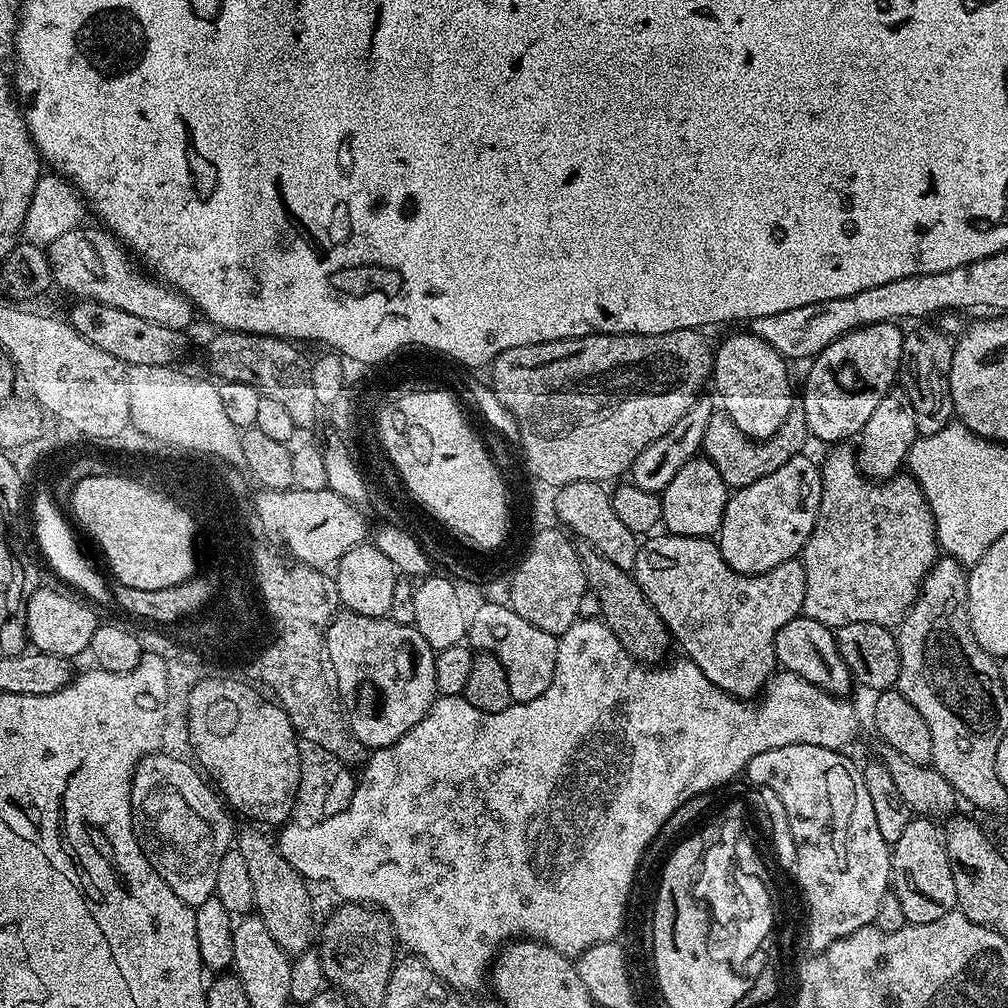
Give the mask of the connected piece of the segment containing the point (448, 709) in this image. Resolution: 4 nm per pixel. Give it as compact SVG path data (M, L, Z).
M583 618L575 620L570 626L570 630L566 630L558 637L558 662L554 662L554 678L550 678L550 686L546 686L546 690L542 690L542 694L538 694L538 698L534 698L530 702L522 702L521 704L513 703L506 710L498 710L497 712L483 712L478 710L478 706L470 706L470 702L466 702L463 696L440 696L432 704L431 710L422 718L422 722L418 722L411 728L408 733L402 738L398 738L398 742L394 742L385 748L377 748L371 753L370 758L367 757L366 763L363 765L363 772L361 774L360 791L356 794L356 799L351 800L351 808L349 812L344 815L336 816L336 819L330 820L327 824L317 825L316 828L297 829L292 828L291 831L285 832L280 842L280 853L285 860L285 863L296 864L300 868L298 874L308 882L313 880L321 880L324 884L329 884L338 895L342 896L342 900L351 902L353 904L371 904L373 908L380 909L381 912L386 913L392 923L392 928L396 931L396 939L401 945L404 944L409 948L413 957L419 958L423 964L430 966L430 970L434 970L434 974L438 974L438 978L443 980L449 988L461 993L472 994L468 992L476 992L480 987L485 987L486 977L489 975L492 961L495 960L497 952L504 947L505 944L519 940L521 938L526 940L538 940L541 944L548 944L554 950L558 950L564 956L569 958L579 957L581 952L585 952L590 946L601 944L607 940L615 940L616 936L622 930L622 924L626 917L622 915L621 909L625 907L624 898L625 892L628 892L628 884L631 877L638 871L642 865L640 855L647 850L652 844L652 839L659 834L664 828L664 823L683 806L687 800L692 800L695 796L700 796L703 792L708 792L711 788L720 788L727 780L732 780L736 775L743 773L748 767L750 758L756 757L757 754L763 754L766 750L774 750L778 746L794 746L795 744L809 744L810 746L822 746L823 748L835 748L837 750L847 749L847 744L851 742L856 736L856 712L847 703L847 699L833 696L831 692L825 692L823 688L814 686L810 682L806 682L802 678L798 678L798 674L793 672L785 672L783 670L777 671L772 679L764 685L763 692L760 693L755 702L745 702L737 700L736 697L726 694L718 686L714 686L714 682L710 682L710 678L706 678L706 674L698 667L694 661L687 658L679 658L673 664L665 663L663 666L645 666L636 660L627 650L622 646L622 642L618 642L618 638L614 638L614 634L608 629L607 624L603 619L597 618L594 620L585 620Z

